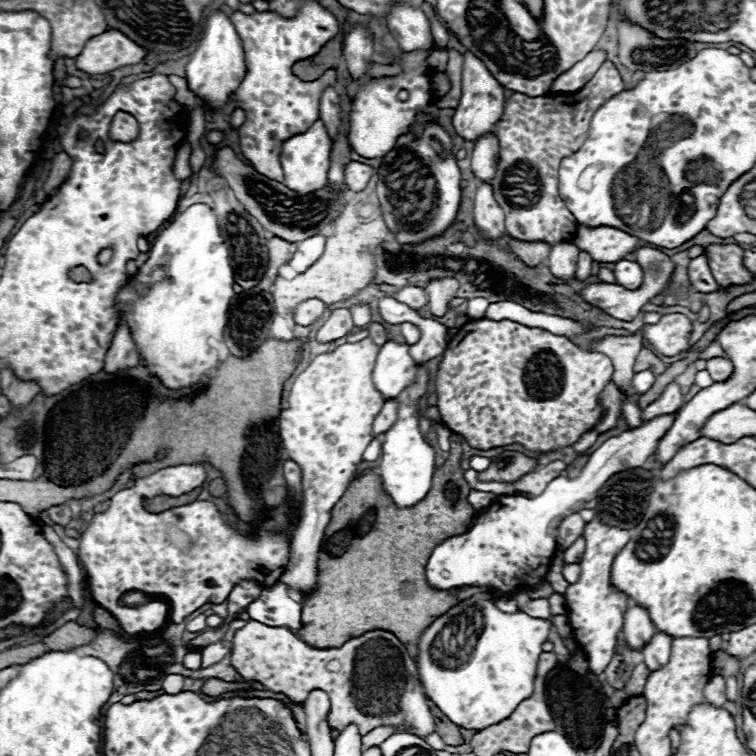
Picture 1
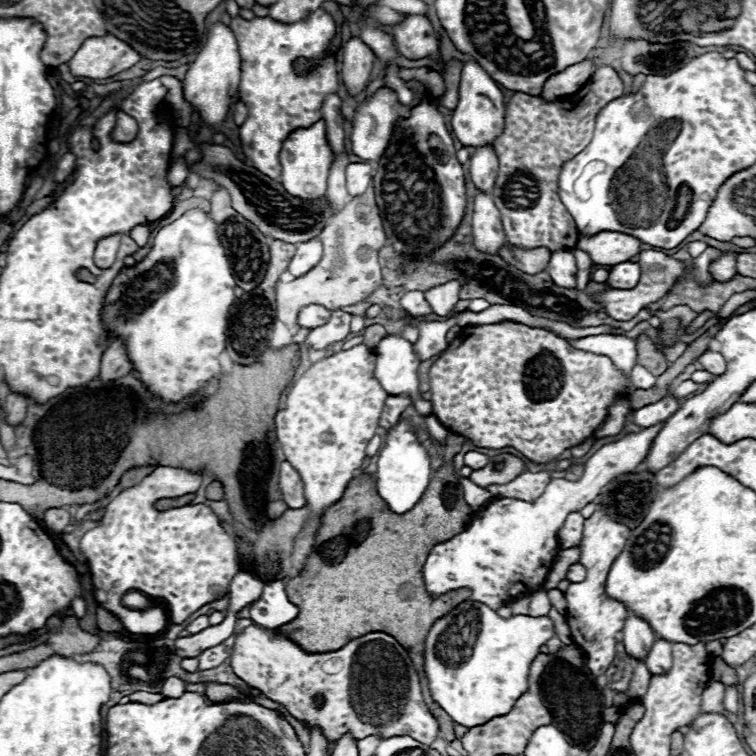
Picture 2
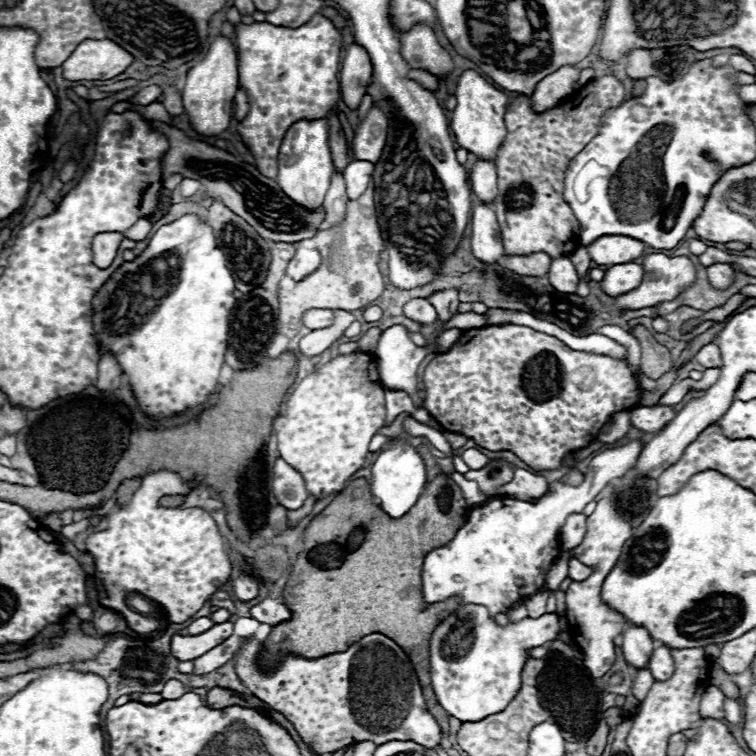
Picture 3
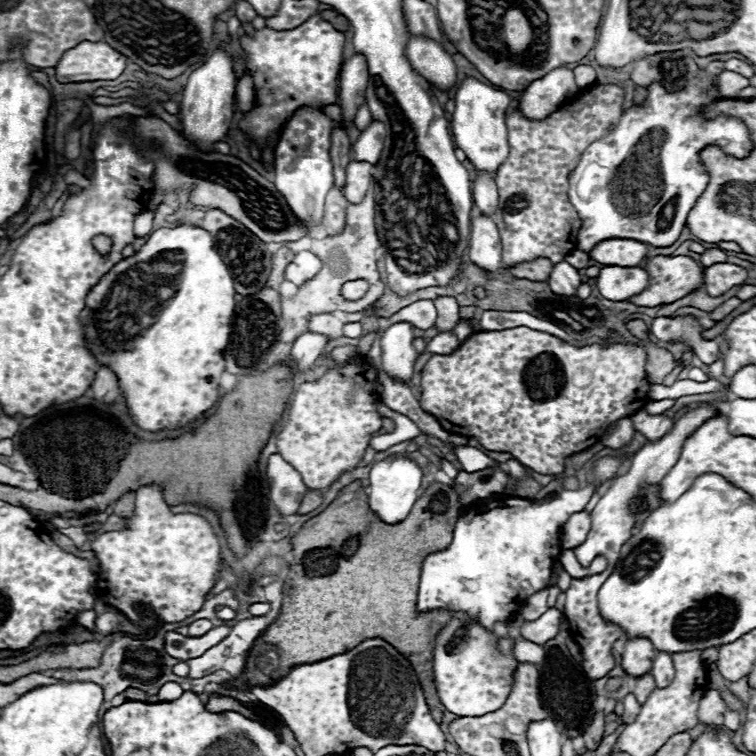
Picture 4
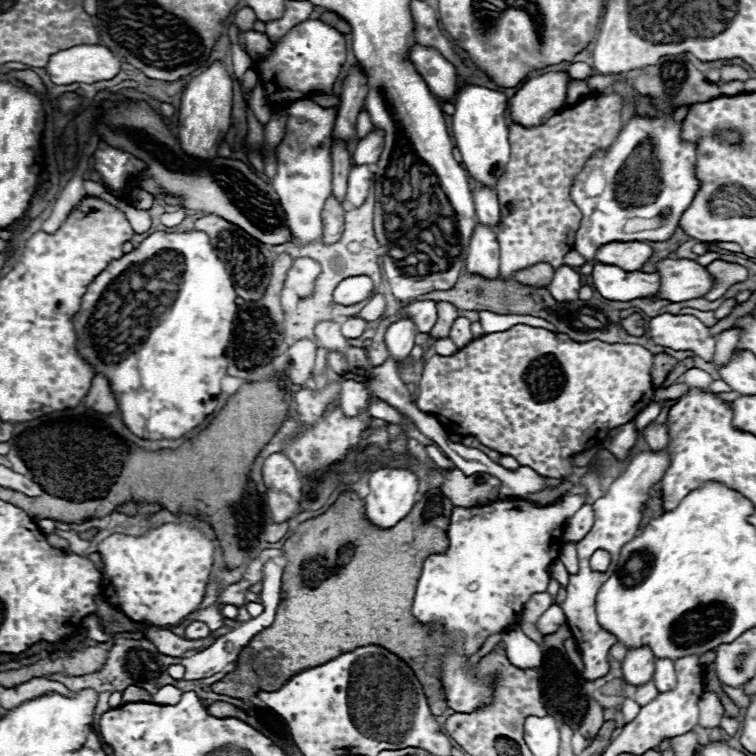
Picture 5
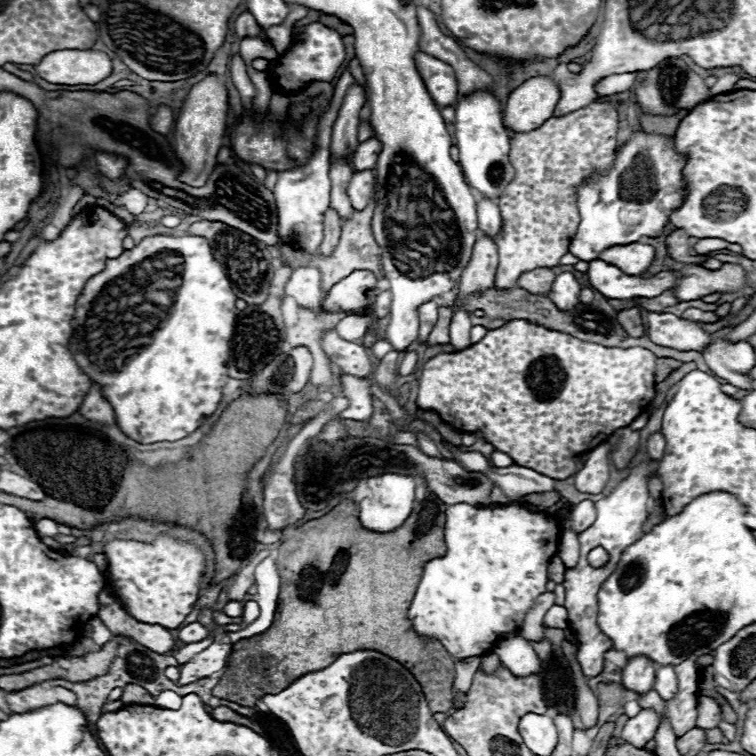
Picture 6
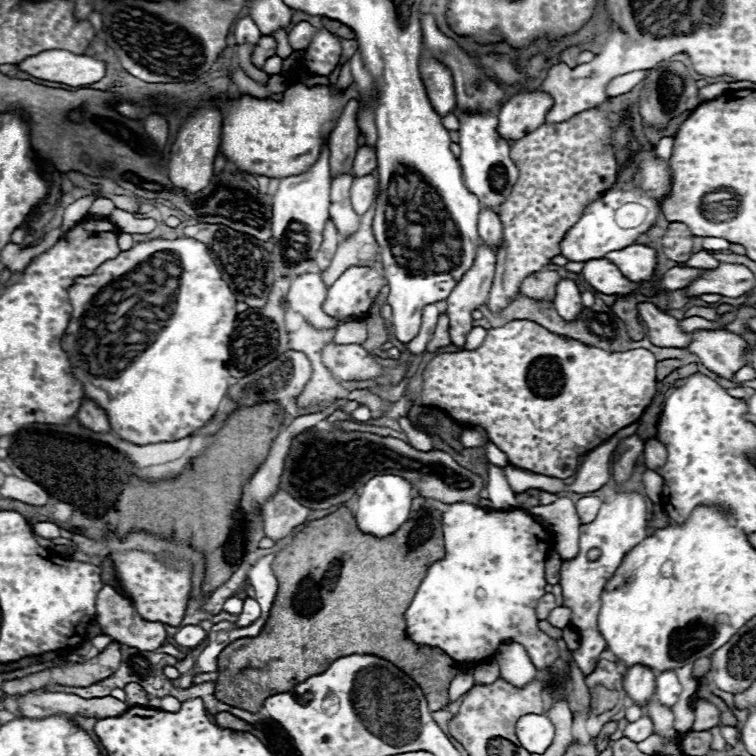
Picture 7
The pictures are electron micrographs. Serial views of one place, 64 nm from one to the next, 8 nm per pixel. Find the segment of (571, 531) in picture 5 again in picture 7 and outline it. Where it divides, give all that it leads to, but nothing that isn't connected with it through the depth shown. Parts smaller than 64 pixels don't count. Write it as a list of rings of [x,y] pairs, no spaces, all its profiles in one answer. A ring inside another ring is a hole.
[[[586,496],[586,498],[578,500],[576,502],[576,514],[578,514],[580,524],[592,522],[596,518],[600,506],[602,506],[602,500],[600,498],[594,498],[594,496]]]

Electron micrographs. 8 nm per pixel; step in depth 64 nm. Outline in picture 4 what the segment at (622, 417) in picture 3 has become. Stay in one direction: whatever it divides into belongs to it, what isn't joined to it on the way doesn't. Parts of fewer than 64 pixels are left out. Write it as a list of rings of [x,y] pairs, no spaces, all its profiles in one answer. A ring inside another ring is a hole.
[[[622,418],[606,429],[604,436],[600,438],[600,442],[608,448],[622,448],[624,444],[628,444],[632,440],[632,436],[634,436],[632,420]]]

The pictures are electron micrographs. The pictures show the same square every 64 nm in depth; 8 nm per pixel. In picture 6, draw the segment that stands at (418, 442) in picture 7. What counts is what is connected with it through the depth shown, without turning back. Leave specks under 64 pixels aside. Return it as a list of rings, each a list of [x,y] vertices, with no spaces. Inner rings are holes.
[[[418,434],[418,442],[420,442],[420,448],[422,448],[424,454],[428,454],[428,456],[436,456],[436,458],[442,458],[438,446],[436,446],[434,440],[430,440],[426,434]]]

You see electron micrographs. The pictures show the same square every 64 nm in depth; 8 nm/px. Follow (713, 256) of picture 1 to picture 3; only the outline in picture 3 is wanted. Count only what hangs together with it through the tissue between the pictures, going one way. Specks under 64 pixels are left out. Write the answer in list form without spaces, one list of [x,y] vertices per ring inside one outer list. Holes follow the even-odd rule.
[[[712,264],[706,268],[710,282],[730,282],[732,274],[736,272],[732,264]]]

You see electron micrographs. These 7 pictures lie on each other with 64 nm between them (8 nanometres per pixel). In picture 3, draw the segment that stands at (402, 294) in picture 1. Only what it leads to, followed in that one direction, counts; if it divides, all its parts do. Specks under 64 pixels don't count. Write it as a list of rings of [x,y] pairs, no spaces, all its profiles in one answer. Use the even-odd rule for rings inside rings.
[[[412,298],[404,304],[404,314],[420,324],[434,324],[436,322],[436,310],[426,298]]]

